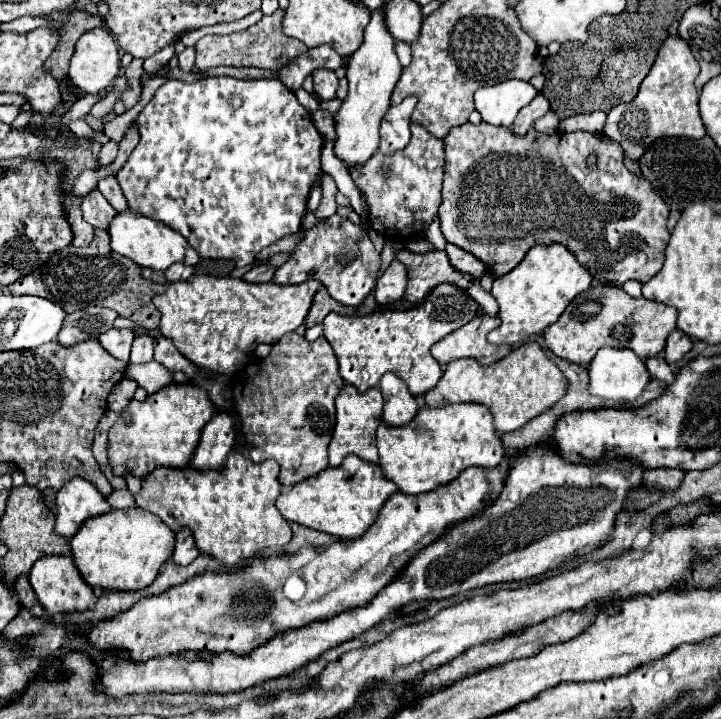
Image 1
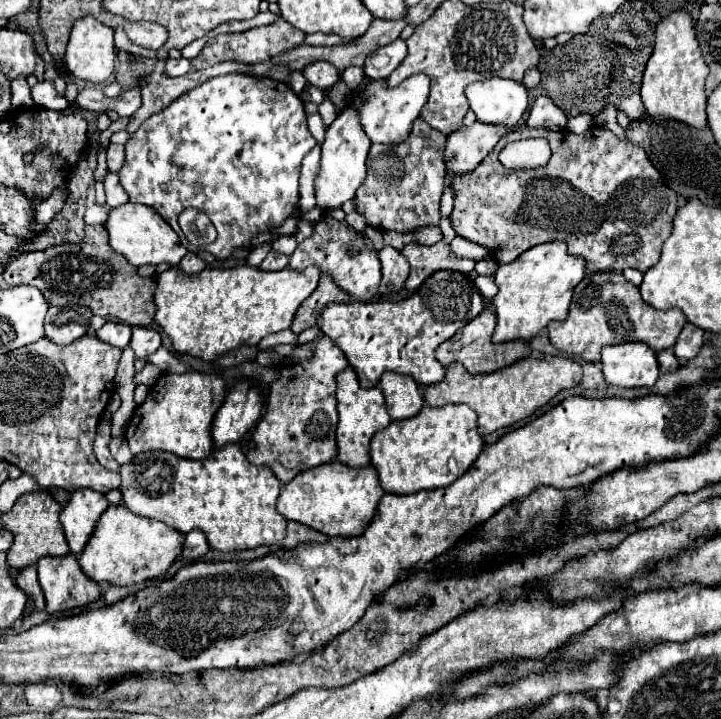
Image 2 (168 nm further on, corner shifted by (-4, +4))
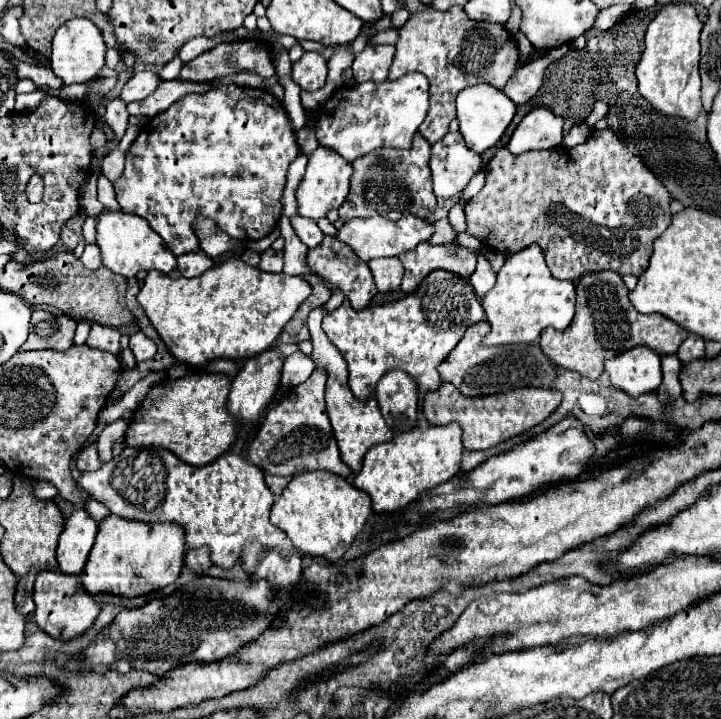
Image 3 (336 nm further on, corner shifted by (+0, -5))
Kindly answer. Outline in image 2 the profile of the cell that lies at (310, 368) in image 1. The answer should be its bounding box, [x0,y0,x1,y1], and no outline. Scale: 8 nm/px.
[247,336,347,484]

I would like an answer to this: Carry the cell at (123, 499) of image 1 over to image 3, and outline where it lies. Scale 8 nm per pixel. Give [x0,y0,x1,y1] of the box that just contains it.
[83,499,109,521]

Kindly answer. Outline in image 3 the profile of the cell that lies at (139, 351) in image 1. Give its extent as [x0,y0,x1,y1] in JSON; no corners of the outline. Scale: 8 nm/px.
[131,333,157,363]

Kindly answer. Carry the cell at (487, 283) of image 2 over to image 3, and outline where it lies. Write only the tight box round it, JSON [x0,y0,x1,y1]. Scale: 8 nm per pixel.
[471,253,495,297]

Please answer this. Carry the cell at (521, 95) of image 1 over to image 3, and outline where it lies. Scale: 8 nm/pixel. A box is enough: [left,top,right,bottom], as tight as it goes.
[457,85,517,153]

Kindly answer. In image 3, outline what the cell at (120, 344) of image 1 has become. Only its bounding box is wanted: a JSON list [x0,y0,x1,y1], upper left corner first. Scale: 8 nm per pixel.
[85,323,121,355]

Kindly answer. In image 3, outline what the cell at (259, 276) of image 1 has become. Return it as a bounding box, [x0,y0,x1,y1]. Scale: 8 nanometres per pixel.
[259,249,283,273]

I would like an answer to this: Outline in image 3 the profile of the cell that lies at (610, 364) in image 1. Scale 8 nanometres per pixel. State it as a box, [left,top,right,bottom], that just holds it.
[605,347,661,397]

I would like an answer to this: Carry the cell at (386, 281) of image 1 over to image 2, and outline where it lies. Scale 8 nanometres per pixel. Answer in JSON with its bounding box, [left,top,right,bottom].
[379,246,409,294]

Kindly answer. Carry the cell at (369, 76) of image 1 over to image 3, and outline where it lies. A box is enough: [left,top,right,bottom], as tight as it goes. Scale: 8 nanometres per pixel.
[297,147,351,219]

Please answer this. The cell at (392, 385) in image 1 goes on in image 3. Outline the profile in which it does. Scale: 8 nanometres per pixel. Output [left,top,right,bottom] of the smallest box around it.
[375,371,419,433]

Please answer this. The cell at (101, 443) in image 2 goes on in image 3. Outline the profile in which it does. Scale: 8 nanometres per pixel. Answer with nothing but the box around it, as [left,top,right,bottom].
[77,445,103,471]

